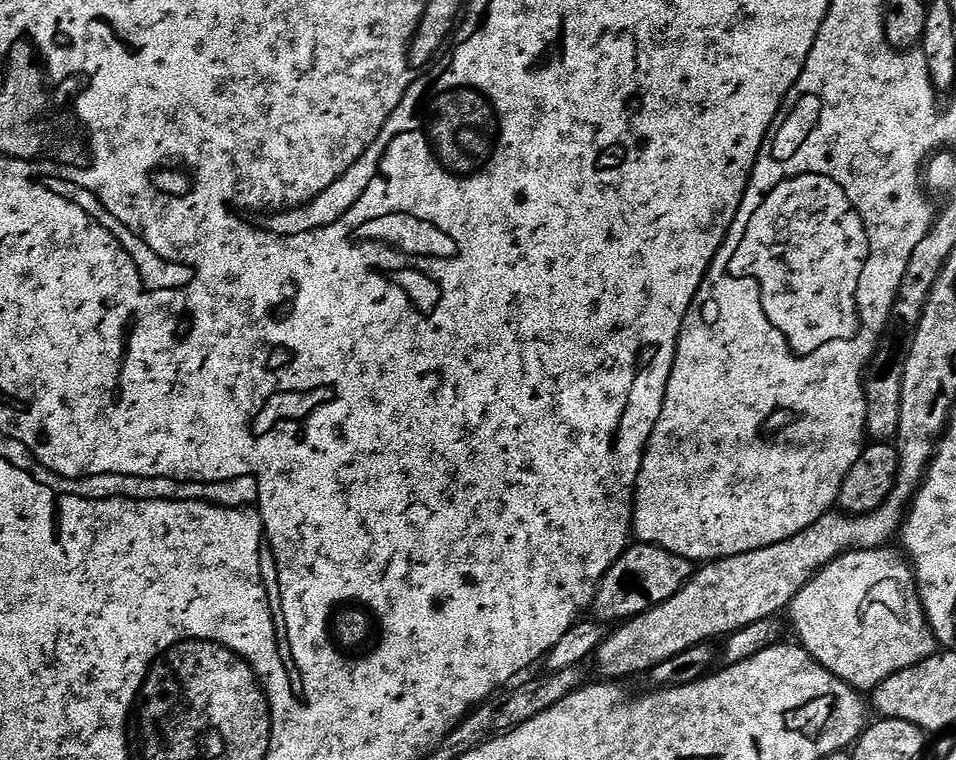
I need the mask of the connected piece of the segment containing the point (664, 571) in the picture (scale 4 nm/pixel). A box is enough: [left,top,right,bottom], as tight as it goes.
[596,542,690,621]

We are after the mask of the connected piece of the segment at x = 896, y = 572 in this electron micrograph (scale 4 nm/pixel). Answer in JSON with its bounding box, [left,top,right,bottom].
[788,549,938,690]

